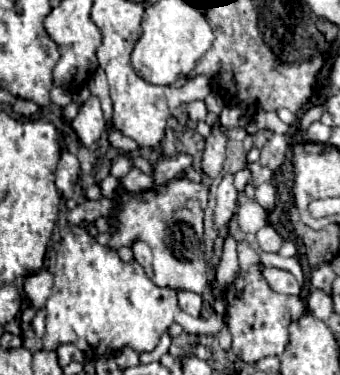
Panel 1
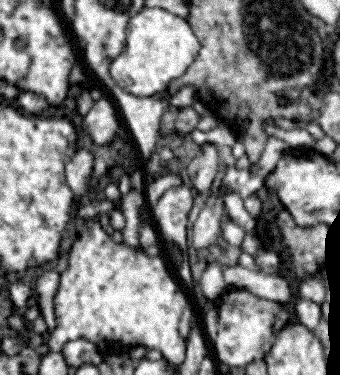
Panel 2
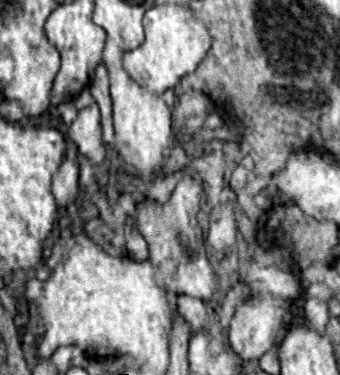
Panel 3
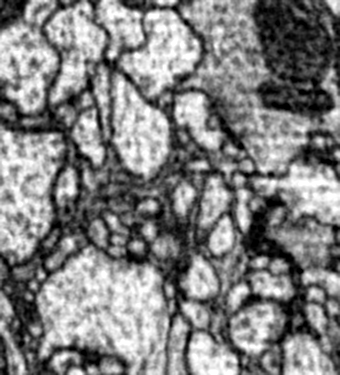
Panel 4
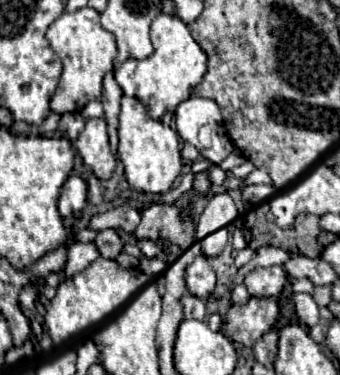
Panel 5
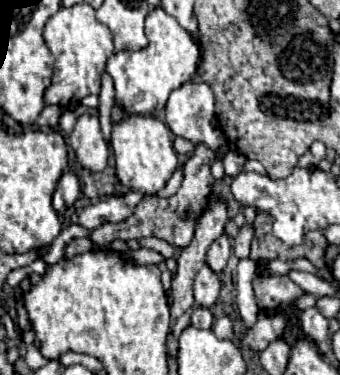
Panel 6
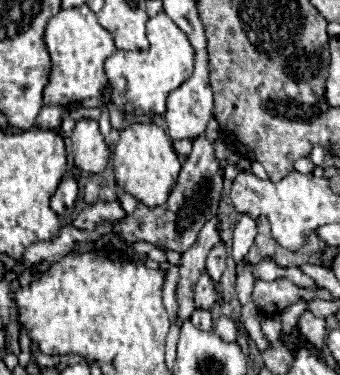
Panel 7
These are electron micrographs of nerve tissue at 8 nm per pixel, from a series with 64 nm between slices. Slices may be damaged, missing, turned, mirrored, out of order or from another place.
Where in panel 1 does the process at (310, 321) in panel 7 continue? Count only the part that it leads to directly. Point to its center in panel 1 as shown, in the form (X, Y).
(320, 305)

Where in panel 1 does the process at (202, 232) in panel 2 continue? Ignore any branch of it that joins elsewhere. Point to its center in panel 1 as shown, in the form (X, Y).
(228, 196)

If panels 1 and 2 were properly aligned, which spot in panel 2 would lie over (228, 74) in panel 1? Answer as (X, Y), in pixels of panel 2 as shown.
(217, 79)

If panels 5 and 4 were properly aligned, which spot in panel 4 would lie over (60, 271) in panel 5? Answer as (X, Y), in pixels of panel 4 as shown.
(51, 259)

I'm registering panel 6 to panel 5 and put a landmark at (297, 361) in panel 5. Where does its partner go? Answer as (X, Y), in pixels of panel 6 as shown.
(305, 371)

